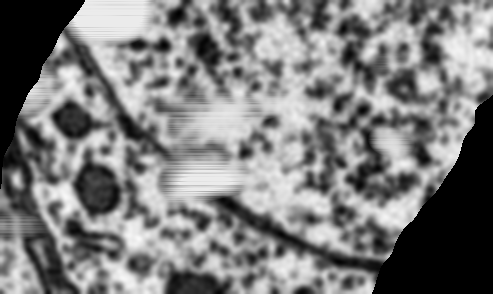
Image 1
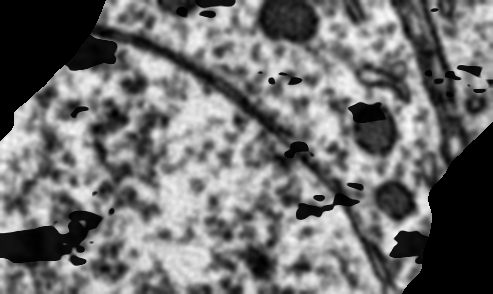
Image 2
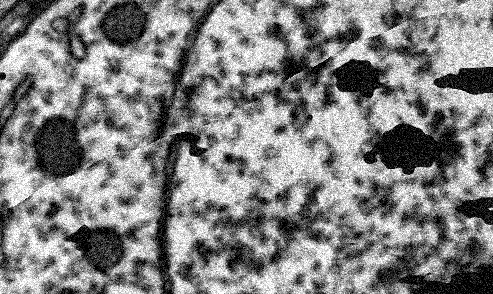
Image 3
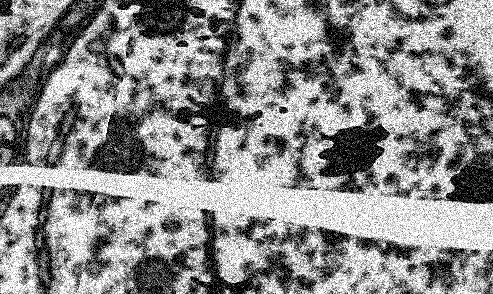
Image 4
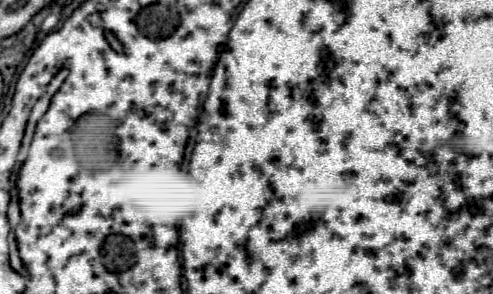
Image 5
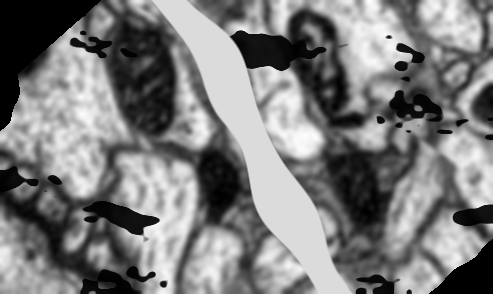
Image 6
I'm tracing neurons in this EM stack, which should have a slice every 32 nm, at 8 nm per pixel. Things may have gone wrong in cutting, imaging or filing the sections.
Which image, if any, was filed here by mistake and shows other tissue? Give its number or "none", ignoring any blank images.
6

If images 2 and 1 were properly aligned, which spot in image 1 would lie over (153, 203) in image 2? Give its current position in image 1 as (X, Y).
(315, 99)

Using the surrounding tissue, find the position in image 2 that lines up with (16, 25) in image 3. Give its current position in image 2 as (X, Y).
(416, 30)

